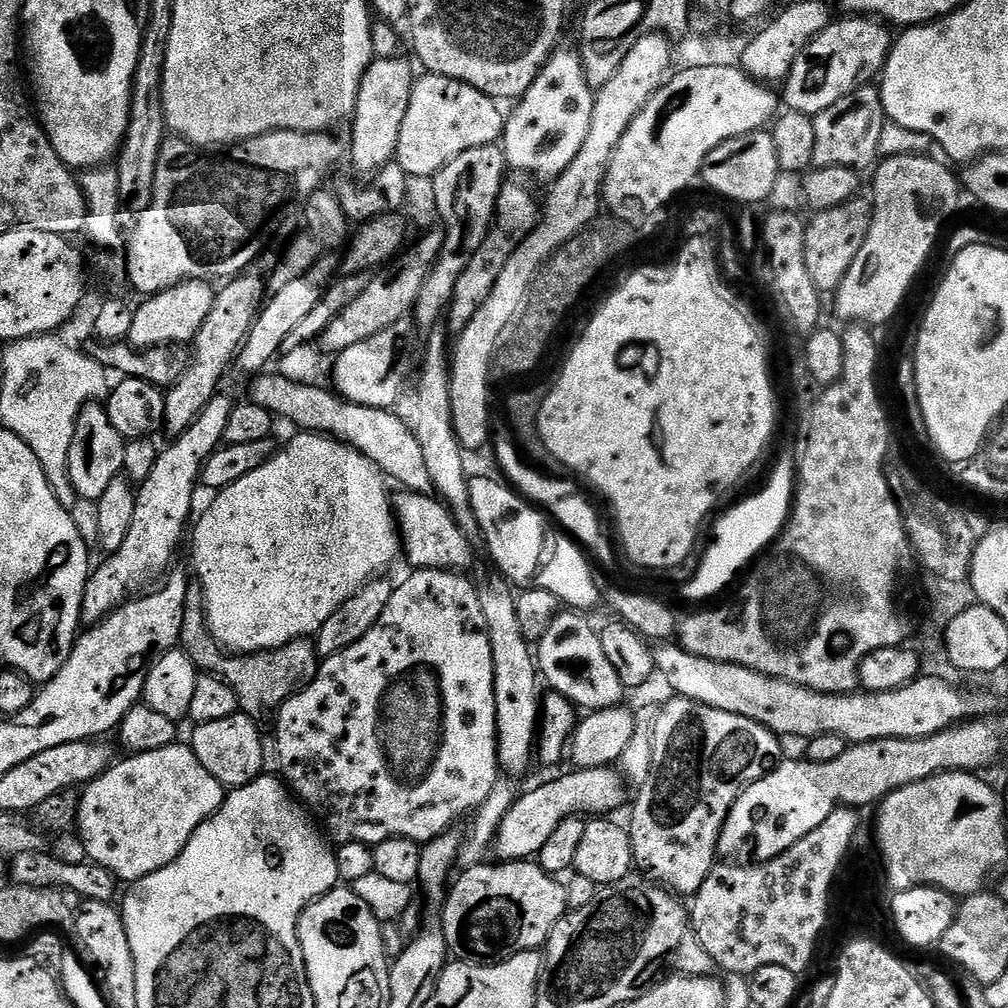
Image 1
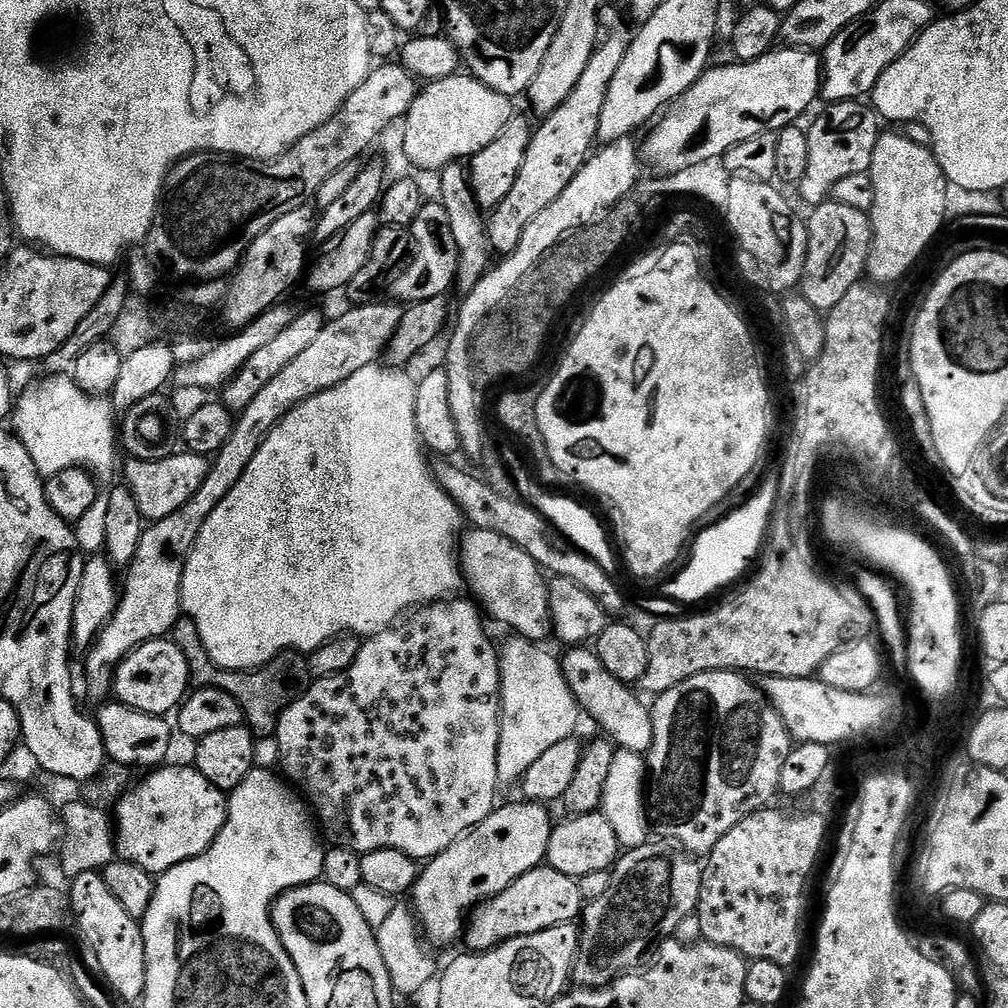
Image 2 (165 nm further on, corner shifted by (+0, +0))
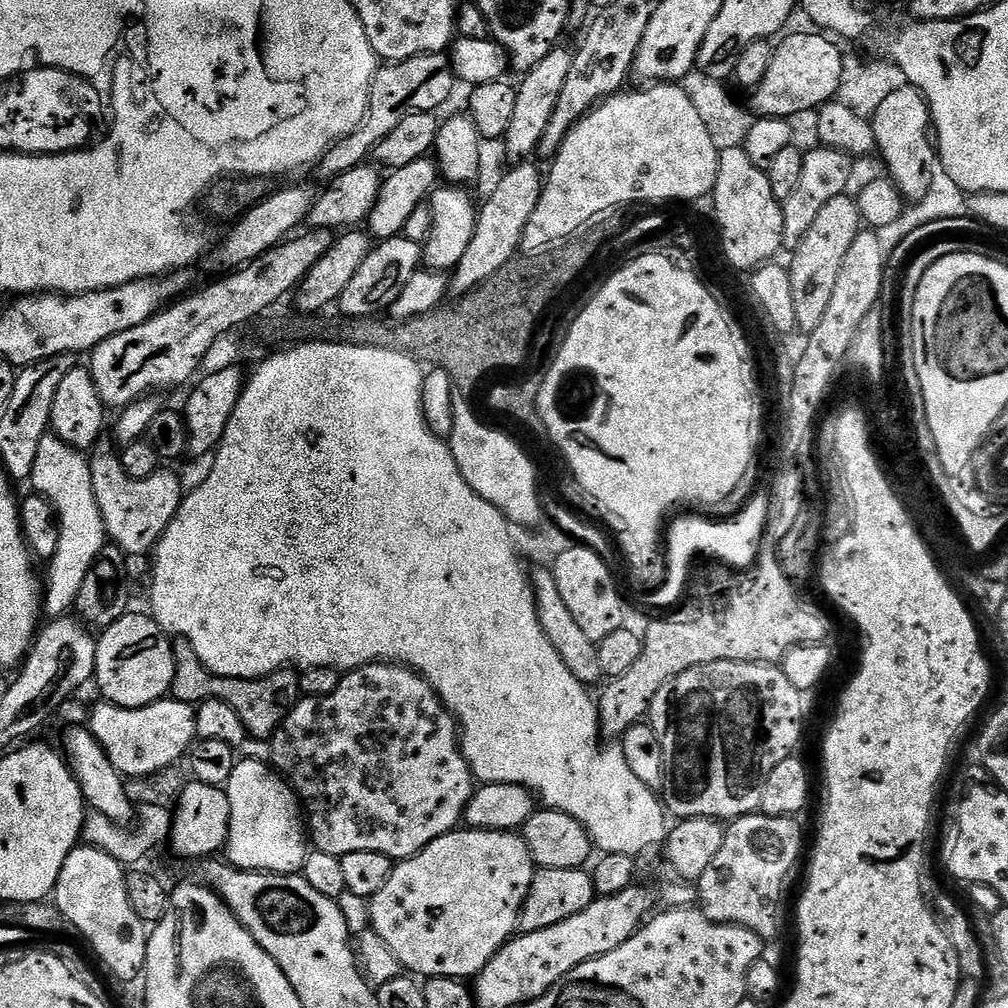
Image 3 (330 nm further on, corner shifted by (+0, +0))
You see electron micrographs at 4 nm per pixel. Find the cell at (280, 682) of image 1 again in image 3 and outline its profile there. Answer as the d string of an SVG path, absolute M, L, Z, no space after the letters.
M181 636L172 640L172 653L174 654L174 682L172 683L171 699L199 706L207 700L226 702L242 718L242 726L246 726L249 737L253 741L271 741L277 730L284 723L285 718L293 708L300 703L300 672L289 666L281 668L278 672L271 672L268 676L261 676L259 680L243 680L229 676L216 676L194 654L194 646L186 642Z

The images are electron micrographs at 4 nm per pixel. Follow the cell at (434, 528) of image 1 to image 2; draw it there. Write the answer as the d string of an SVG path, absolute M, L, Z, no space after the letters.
M469 527L459 537L458 559L463 583L473 592L475 603L487 615L489 612L498 623L509 624L517 637L533 642L549 639L552 630L549 581L540 565L526 554L526 550L522 550L522 546L514 546L510 538L494 534L494 530Z

